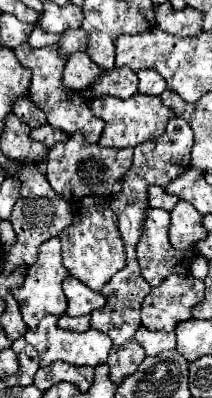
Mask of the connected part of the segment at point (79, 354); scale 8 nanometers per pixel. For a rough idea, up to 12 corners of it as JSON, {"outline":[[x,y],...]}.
{"outline":[[44,316],[24,338],[40,366],[106,362],[112,342],[104,332],[60,330]]}

